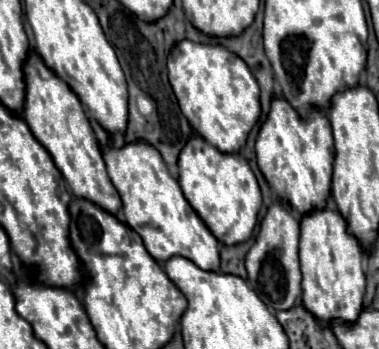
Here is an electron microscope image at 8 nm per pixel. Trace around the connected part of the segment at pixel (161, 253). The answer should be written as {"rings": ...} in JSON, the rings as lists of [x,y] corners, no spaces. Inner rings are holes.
{"rings":[[[136,142],[126,144],[118,150],[106,150],[102,146],[102,152],[108,166],[108,176],[122,200],[124,220],[142,238],[148,254],[156,262],[166,262],[172,256],[182,256],[202,270],[218,272],[218,240],[212,236],[202,218],[192,210],[178,182],[168,174],[168,168],[164,160],[160,160],[156,148],[148,148],[148,144]]]}

